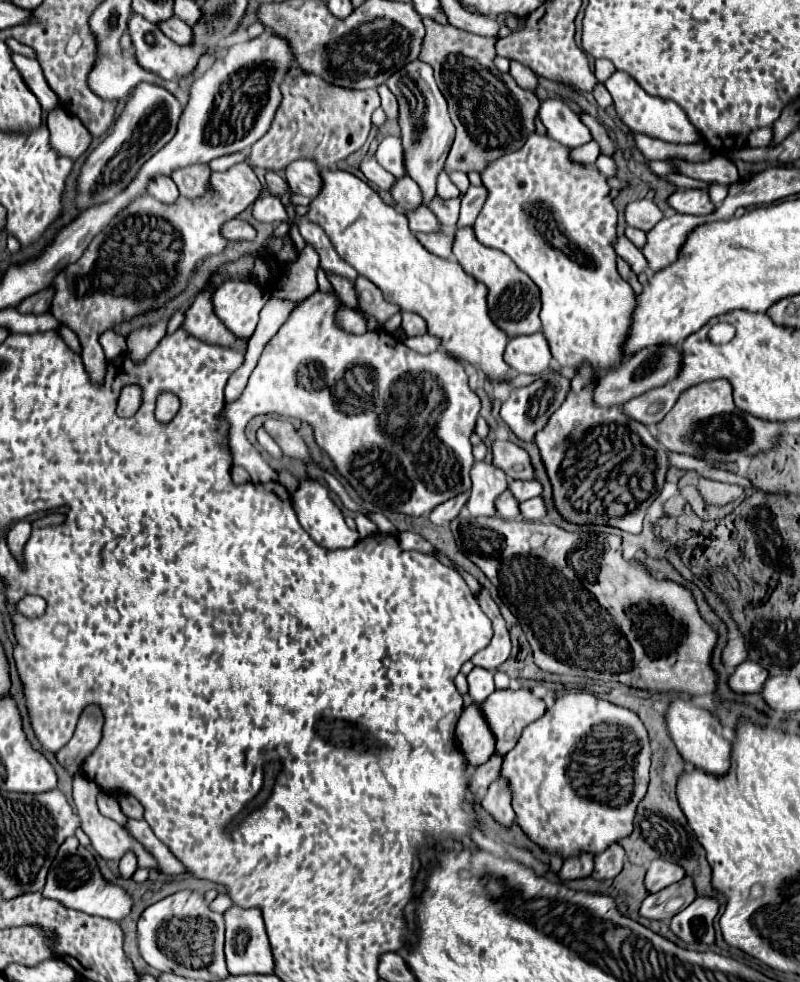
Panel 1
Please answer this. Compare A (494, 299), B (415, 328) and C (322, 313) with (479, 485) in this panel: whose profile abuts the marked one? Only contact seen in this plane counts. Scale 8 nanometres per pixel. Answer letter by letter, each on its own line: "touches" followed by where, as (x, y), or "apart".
A: apart
B: apart
C: touches (470, 477)

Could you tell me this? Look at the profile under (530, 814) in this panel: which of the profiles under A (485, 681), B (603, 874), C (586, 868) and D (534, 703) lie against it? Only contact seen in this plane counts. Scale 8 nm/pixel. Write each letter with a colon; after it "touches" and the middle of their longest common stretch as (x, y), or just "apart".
A: apart
B: touches (606, 849)
C: touches (580, 854)
D: touches (522, 731)

